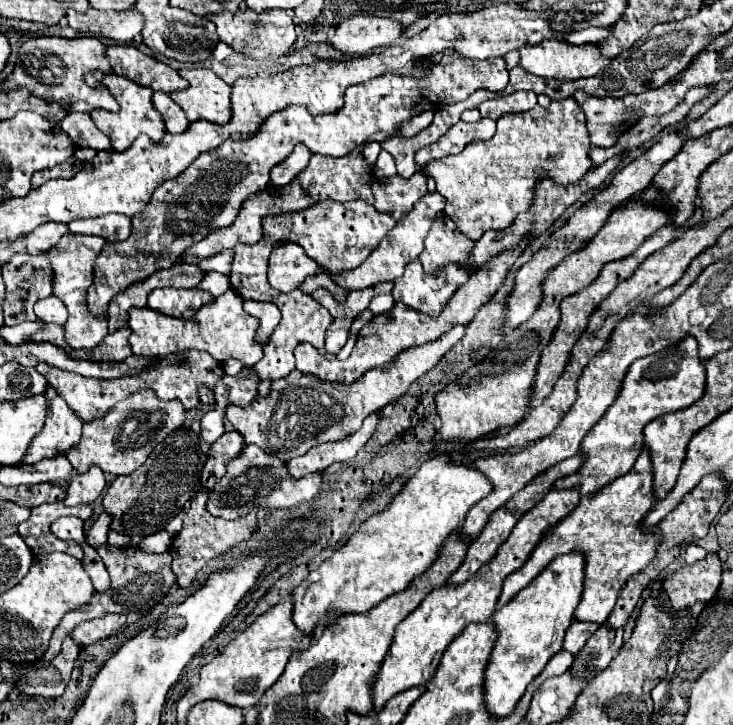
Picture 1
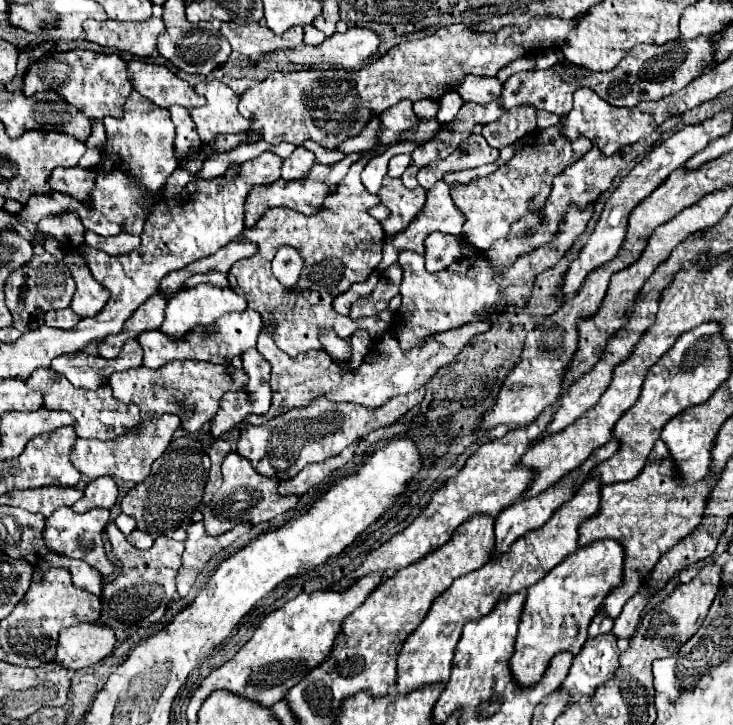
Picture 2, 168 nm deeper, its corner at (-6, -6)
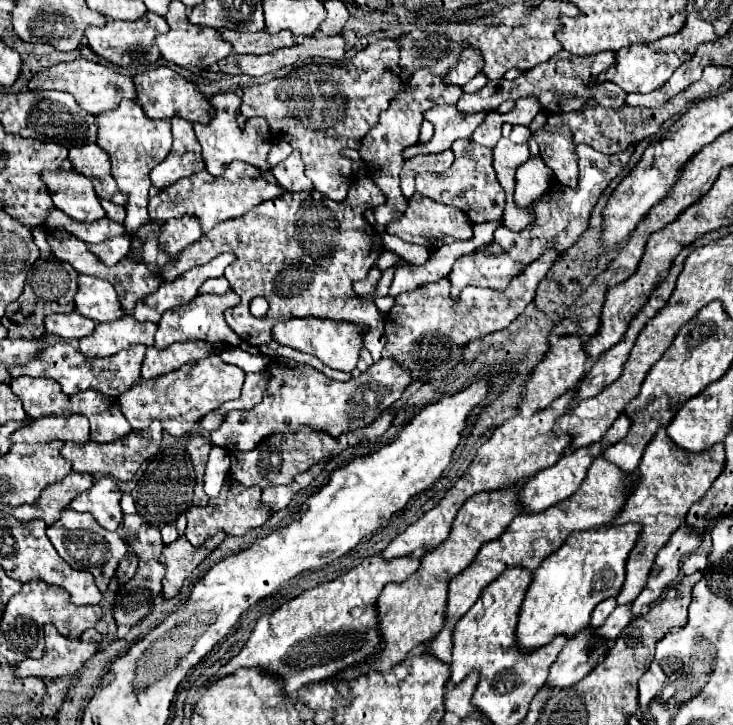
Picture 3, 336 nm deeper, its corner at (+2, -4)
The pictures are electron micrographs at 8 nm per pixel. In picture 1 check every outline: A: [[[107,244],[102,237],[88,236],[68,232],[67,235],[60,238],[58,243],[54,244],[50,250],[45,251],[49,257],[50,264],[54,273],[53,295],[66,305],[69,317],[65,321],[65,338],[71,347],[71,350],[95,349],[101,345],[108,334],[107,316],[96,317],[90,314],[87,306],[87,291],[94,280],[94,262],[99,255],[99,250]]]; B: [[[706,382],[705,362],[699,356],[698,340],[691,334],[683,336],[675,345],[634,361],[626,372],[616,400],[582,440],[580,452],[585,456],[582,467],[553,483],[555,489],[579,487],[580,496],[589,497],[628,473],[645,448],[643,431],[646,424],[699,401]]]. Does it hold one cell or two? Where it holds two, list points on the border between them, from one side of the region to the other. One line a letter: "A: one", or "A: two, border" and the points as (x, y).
A: one
B: one

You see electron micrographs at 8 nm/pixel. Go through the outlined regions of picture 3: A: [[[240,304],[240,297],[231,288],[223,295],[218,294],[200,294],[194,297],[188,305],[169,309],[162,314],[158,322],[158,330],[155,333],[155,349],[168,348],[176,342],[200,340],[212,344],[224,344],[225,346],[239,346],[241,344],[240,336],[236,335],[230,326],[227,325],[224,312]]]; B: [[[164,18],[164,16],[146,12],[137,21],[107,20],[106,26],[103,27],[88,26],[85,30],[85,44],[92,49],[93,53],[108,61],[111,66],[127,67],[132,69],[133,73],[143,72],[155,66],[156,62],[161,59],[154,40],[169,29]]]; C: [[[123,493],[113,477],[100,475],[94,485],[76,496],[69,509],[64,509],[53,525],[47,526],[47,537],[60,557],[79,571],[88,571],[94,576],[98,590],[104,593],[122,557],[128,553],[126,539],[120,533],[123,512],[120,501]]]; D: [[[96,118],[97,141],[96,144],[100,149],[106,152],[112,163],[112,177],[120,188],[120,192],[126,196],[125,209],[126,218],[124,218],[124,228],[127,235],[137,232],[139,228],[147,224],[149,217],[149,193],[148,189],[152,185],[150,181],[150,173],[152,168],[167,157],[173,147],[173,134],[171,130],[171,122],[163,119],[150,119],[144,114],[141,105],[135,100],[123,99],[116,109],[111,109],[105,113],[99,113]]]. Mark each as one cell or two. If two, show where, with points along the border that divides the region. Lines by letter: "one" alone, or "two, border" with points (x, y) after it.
A: one
B: one
C: two, border (70, 508), (87, 512), (108, 530), (119, 531)
D: one

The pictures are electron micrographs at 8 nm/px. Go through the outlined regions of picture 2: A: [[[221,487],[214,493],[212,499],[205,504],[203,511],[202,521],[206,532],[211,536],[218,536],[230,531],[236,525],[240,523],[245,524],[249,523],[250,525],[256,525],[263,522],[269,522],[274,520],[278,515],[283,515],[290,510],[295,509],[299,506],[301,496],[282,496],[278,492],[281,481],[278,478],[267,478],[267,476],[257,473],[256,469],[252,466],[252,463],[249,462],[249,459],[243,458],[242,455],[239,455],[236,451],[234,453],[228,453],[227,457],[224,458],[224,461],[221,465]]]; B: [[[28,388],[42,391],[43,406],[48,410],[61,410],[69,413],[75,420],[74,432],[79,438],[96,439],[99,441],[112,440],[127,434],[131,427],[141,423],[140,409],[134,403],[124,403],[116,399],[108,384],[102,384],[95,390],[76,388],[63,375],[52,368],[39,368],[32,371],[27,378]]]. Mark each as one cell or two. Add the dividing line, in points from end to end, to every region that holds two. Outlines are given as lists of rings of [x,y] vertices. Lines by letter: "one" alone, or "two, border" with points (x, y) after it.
A: one
B: one

